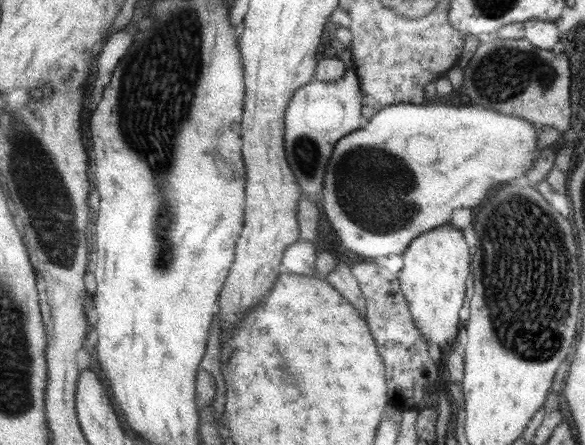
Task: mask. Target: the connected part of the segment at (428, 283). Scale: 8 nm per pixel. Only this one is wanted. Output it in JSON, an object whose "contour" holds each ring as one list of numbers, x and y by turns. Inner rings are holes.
{"contour":[[450,222,416,238,402,258,404,268,400,270,398,278,402,280,404,294,412,302,416,324,438,354,438,350,452,344,460,332,458,310,464,300,464,280,470,272,466,236,462,236,460,228]]}

